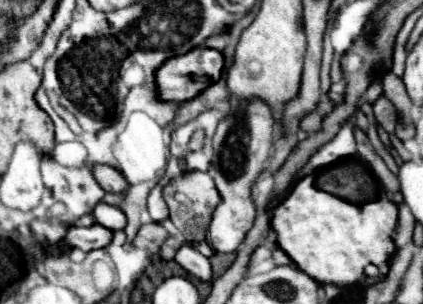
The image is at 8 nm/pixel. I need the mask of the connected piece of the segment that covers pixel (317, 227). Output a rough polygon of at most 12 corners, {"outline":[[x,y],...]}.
{"outline":[[302,177],[274,207],[280,249],[320,285],[382,277],[398,207]]}

